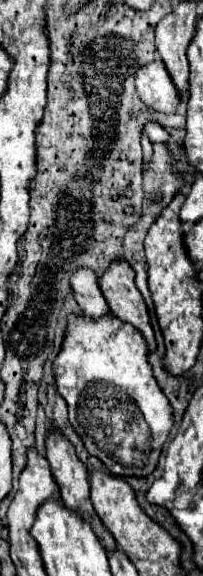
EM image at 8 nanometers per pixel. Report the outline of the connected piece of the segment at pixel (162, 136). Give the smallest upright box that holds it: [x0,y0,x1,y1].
[144,124,170,142]

